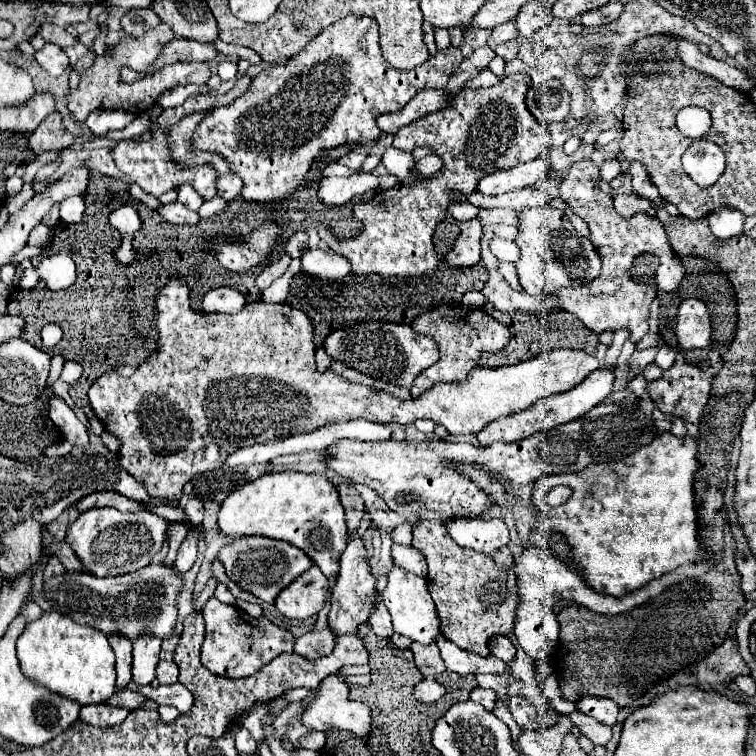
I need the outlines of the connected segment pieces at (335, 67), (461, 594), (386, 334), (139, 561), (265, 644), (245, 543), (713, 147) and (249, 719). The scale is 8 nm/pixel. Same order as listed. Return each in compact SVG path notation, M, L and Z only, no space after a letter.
M349 15L343 21L323 29L323 33L319 33L319 37L315 37L315 41L311 41L311 45L307 45L307 49L303 49L303 53L297 57L291 57L283 65L273 65L261 71L239 99L211 109L197 125L191 137L191 147L221 155L229 169L241 177L245 199L275 203L277 199L303 187L307 171L321 149L333 149L343 143L377 141L381 135L381 129L377 129L375 123L377 115L403 109L421 89L443 89L461 61L461 49L451 45L431 55L417 69L391 69L387 61L383 61L375 19Z
M417 521L411 533L411 547L423 553L429 567L427 583L441 619L441 635L459 649L487 657L489 637L513 631L515 607L519 605L517 577L511 571L513 553L509 547L503 547L491 555L463 549L451 541L443 521Z
M361 321L343 327L339 331L333 331L327 335L323 349L335 361L343 361L353 369L367 373L369 377L407 389L413 385L415 377L421 371L425 371L439 359L439 349L435 341L415 333L405 323L399 325L399 323L383 323L383 321Z
M89 509L67 531L67 543L75 549L85 569L95 569L95 577L113 577L135 573L151 563L153 555L167 541L169 521L149 511L121 513L117 509Z
M211 597L205 603L201 613L205 619L205 627L207 627L207 635L205 635L203 649L201 649L201 663L211 673L217 673L219 677L239 679L239 677L253 675L263 665L273 661L277 655L293 651L295 637L289 631L273 625L265 617L253 619L243 609L239 607L233 609L231 605L225 605L217 601L215 597Z
M241 537L239 541L233 541L219 551L219 561L223 563L231 581L235 581L243 591L263 599L265 603L273 603L281 589L285 589L297 575L313 565L311 559L307 559L305 553L295 545L269 537Z
M695 139L681 161L685 172L703 189L713 185L725 169L721 147L705 139Z
M265 703L265 705L257 705L257 707L253 707L245 717L243 717L243 727L247 727L247 729L251 729L251 733L255 735L255 739L263 739L263 731L261 731L261 717L267 713L267 709L269 709L269 703Z

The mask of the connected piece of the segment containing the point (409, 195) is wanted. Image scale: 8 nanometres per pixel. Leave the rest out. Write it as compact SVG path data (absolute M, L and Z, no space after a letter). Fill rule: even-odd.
M525 73L505 75L493 87L463 87L447 109L429 113L399 129L393 139L393 147L401 151L429 147L443 161L439 173L433 175L433 181L395 185L393 189L375 193L375 197L371 197L367 203L353 205L351 213L361 223L355 239L339 241L327 227L321 227L321 239L331 251L343 253L351 261L355 275L377 273L383 277L417 277L423 273L433 273L441 261L453 267L477 265L481 259L481 221L477 217L471 221L457 221L447 213L447 207L467 201L467 197L477 191L481 177L491 175L497 169L511 169L519 163L541 157L551 149L549 129L535 121L535 117L531 117L527 111L527 89L529 75ZM441 221L455 223L461 229L453 249L445 259L437 259L433 249L433 233Z

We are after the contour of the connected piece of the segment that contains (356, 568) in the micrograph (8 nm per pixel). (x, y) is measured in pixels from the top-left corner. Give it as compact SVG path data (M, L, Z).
M351 535L343 555L341 555L341 571L335 581L335 587L331 591L331 611L329 611L329 623L335 631L335 635L343 633L355 633L361 623L369 621L373 613L373 605L377 603L377 577L373 577L369 563L367 563L367 551L363 545L363 539L357 535Z

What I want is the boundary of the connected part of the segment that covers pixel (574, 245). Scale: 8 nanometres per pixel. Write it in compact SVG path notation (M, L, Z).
M551 205L525 209L521 213L519 237L515 243L521 249L521 259L515 263L517 275L529 295L555 295L563 287L581 287L601 273L601 259L593 243L585 237L579 237L565 213Z

